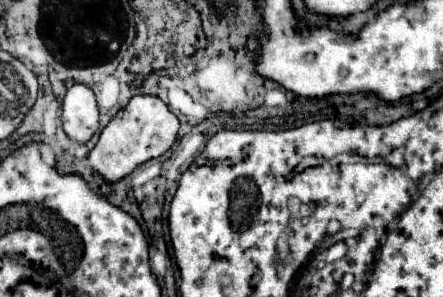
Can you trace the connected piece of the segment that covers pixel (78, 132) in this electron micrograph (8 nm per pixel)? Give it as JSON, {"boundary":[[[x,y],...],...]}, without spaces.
{"boundary":[[[75,84],[67,90],[61,120],[65,134],[81,144],[91,140],[91,136],[99,130],[97,100],[85,84]]]}

